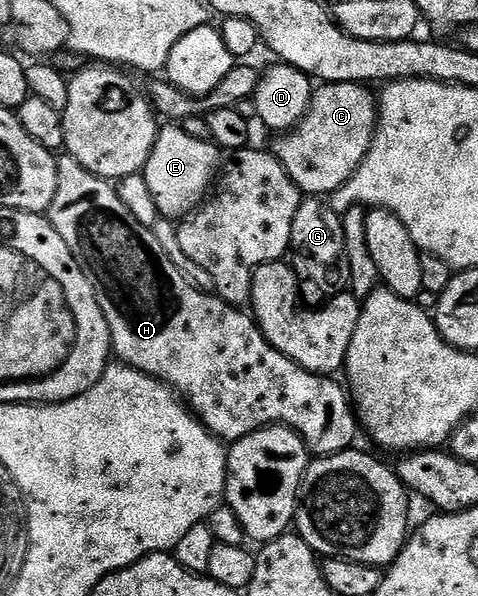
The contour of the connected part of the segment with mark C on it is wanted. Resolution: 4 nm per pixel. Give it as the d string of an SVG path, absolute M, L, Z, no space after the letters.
M327 82L318 85L313 91L313 99L309 111L303 116L299 125L292 130L282 133L274 146L272 153L283 164L287 176L291 176L293 183L301 189L305 196L332 196L347 180L351 180L353 173L363 164L367 152L373 143L373 133L377 131L378 99L372 94L372 89L366 88L360 82Z

